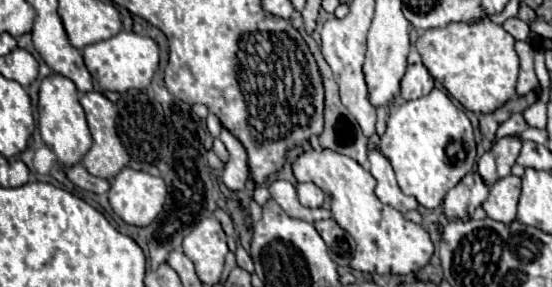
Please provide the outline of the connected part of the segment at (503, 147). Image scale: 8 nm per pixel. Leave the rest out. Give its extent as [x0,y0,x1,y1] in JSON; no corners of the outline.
[477,136,521,186]

